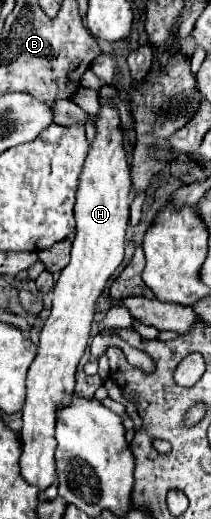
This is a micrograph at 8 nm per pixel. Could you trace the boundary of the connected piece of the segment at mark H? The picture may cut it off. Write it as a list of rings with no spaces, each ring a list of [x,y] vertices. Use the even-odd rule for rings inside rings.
[[[104,104],[98,112],[96,140],[90,146],[84,170],[80,174],[80,186],[76,192],[76,238],[72,242],[72,258],[60,272],[54,284],[52,310],[40,332],[38,354],[28,370],[26,378],[26,402],[22,408],[24,426],[20,430],[22,456],[20,472],[26,482],[40,488],[42,492],[56,480],[54,464],[54,424],[56,408],[66,406],[74,392],[74,374],[78,362],[88,346],[90,326],[94,320],[96,304],[106,290],[108,280],[124,258],[124,240],[128,226],[130,208],[130,168],[124,152],[124,136],[120,128],[118,112]]]

